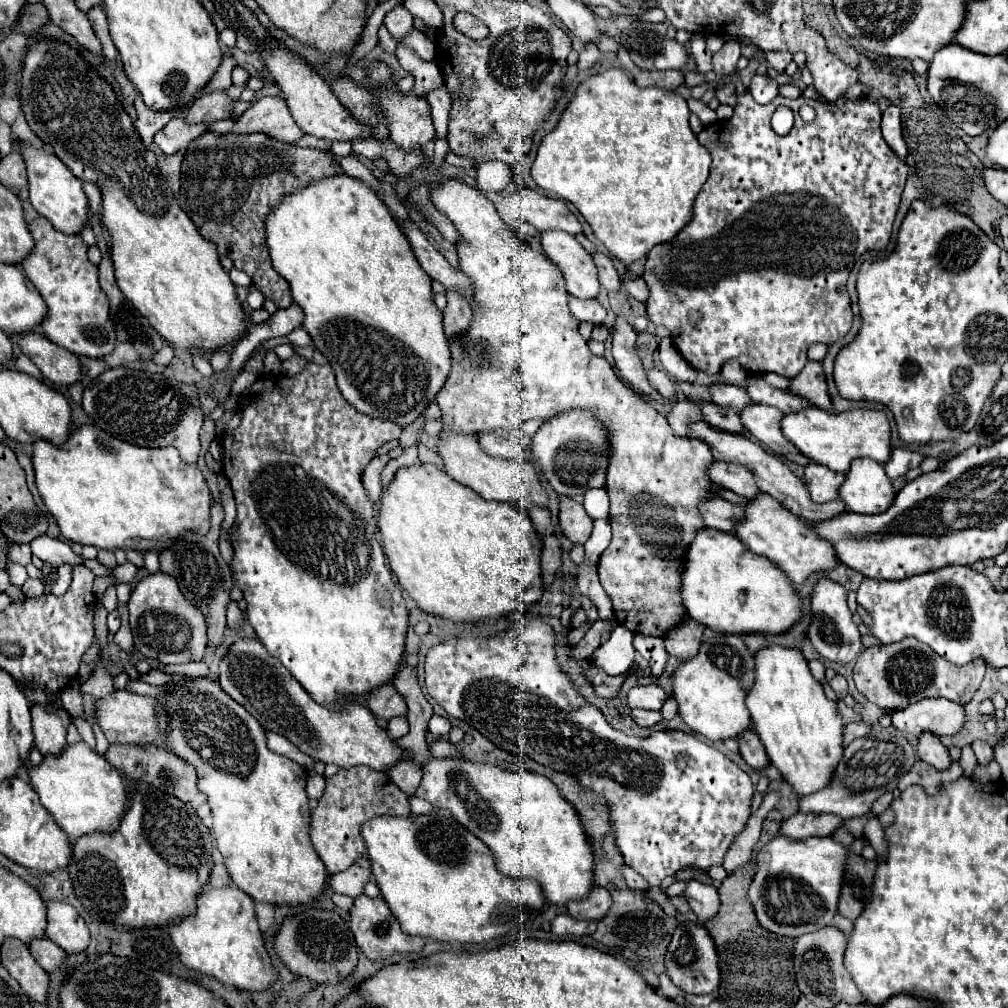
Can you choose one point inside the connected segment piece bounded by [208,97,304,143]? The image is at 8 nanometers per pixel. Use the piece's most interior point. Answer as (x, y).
(270, 114)

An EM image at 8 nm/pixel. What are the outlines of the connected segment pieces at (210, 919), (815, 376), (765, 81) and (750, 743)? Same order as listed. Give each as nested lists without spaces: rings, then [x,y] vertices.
[[[230,885],[222,889],[206,887],[196,903],[198,911],[194,917],[182,919],[170,927],[170,935],[180,951],[182,963],[240,991],[268,989],[278,979],[278,971],[264,947],[252,897]]]
[[[808,361],[806,367],[802,369],[802,373],[796,375],[796,379],[790,381],[790,393],[808,399],[810,403],[814,403],[816,407],[820,407],[828,413],[834,413],[822,363]]]
[[[754,75],[748,89],[758,103],[770,103],[776,97],[776,81],[768,75]]]
[[[744,731],[740,737],[738,737],[738,745],[740,745],[740,755],[744,757],[744,761],[756,769],[756,771],[762,771],[768,767],[768,755],[764,751],[764,745],[760,743],[758,735],[754,731]]]

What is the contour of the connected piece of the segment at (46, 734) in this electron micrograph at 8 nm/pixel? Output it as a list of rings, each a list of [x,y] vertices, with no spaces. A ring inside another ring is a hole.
[[[32,705],[32,725],[36,749],[42,755],[60,755],[66,747],[66,729],[70,715],[62,707]]]

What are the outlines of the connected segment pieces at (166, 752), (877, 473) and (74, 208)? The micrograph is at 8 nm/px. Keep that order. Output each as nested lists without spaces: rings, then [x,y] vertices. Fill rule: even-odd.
[[[110,745],[108,753],[104,755],[114,767],[118,767],[130,781],[144,781],[152,785],[154,789],[160,789],[164,793],[176,795],[178,799],[192,803],[192,807],[198,807],[206,801],[206,795],[198,791],[196,787],[196,769],[184,761],[182,757],[174,755],[168,747],[164,745],[148,745],[148,747],[136,747],[136,745]]]
[[[856,459],[840,487],[840,499],[852,513],[884,513],[896,497],[884,465],[874,459]]]
[[[20,145],[20,151],[24,151],[24,159],[28,165],[28,181],[30,181],[30,197],[32,197],[32,207],[46,217],[56,231],[64,231],[64,235],[80,235],[82,229],[88,227],[88,197],[82,191],[82,181],[72,175],[64,163],[48,155],[32,145]]]

